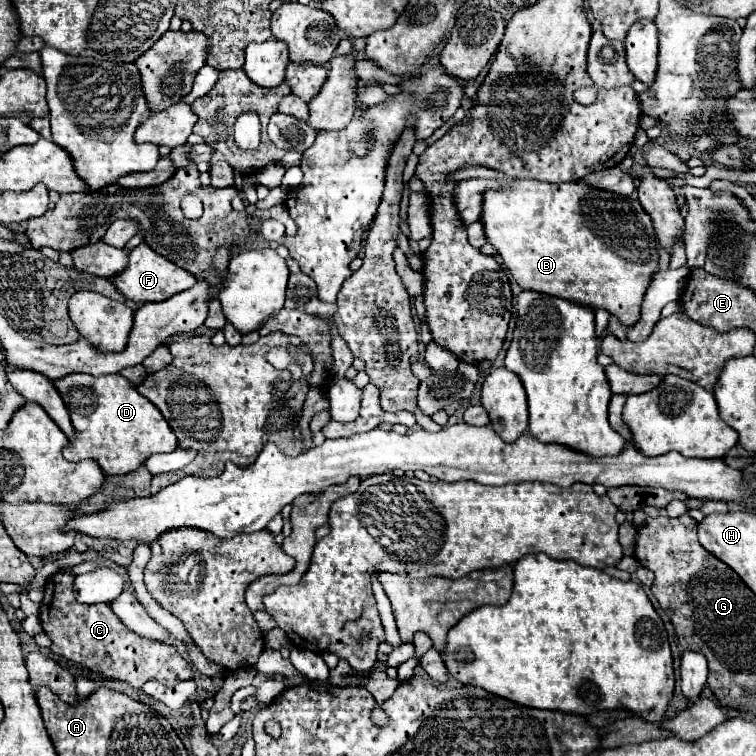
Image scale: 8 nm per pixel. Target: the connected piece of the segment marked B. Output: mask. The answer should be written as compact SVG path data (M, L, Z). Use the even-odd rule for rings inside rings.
M508 179L506 187L502 191L486 191L484 195L484 211L480 215L480 219L484 221L484 231L486 231L486 239L490 245L494 245L500 253L500 257L504 259L504 265L510 269L510 273L514 275L514 279L518 281L518 285L526 291L538 291L538 293L546 293L552 297L560 297L590 309L606 309L610 315L618 317L622 325L632 327L638 319L640 319L640 307L646 295L646 289L652 281L652 275L658 271L658 253L656 253L656 233L650 221L650 215L642 209L640 201L636 197L624 197L624 195L616 195L616 193L608 193L608 191L600 191L600 189L592 189L582 181L576 183L542 183L542 181L526 181L526 179Z

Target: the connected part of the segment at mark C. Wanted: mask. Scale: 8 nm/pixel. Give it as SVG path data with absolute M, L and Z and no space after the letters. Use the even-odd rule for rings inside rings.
M58 571L56 575L52 575L46 581L46 593L40 605L40 623L44 627L44 633L52 639L52 651L56 655L62 655L74 663L80 663L82 667L100 673L108 679L120 679L124 683L128 683L130 687L142 689L142 685L146 681L158 681L162 685L176 685L178 681L186 681L186 679L194 679L194 667L176 651L174 645L170 643L162 643L162 641L152 641L146 637L138 637L134 631L130 631L110 609L110 605L106 603L96 603L96 605L80 605L74 599L72 593L72 581L74 575L68 571Z

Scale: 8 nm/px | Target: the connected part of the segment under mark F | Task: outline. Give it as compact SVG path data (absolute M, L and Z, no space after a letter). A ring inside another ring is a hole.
M138 245L136 249L132 249L128 253L130 257L130 263L128 267L116 275L112 281L116 285L116 289L130 301L138 303L138 305L144 305L144 303L152 303L152 301L166 301L168 297L184 291L184 289L190 289L194 287L194 283L198 281L192 273L176 267L174 263L168 263L168 259L152 253L152 249L148 245Z

